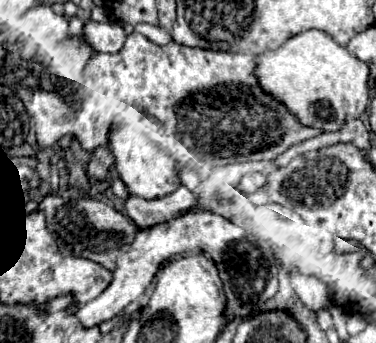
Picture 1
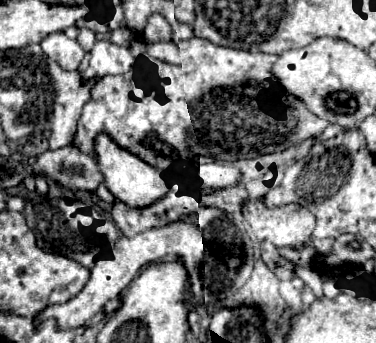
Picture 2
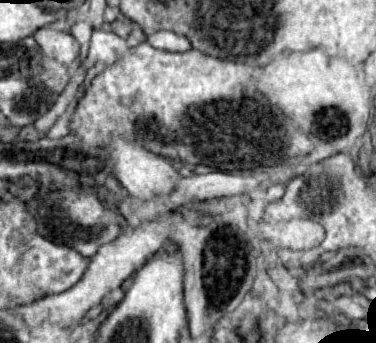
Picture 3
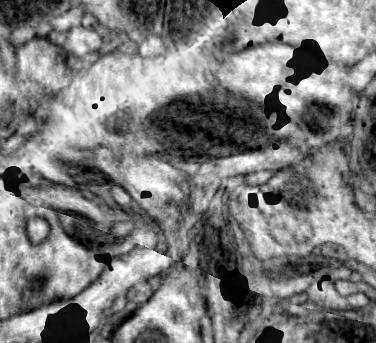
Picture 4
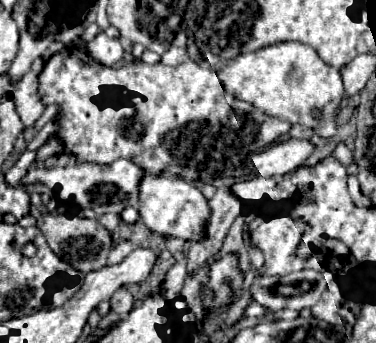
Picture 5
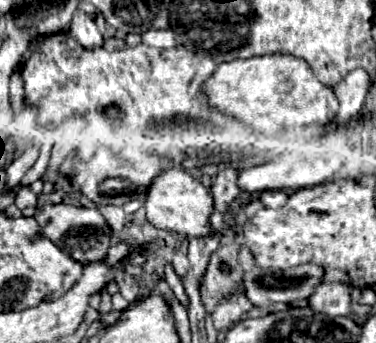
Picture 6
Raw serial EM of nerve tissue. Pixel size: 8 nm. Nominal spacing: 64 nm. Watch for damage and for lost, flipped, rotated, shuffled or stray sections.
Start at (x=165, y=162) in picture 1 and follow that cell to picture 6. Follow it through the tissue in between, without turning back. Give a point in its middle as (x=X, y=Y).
(x=174, y=200)

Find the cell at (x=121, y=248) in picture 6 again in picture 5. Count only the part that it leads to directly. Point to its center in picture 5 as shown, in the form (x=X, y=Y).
(x=122, y=250)

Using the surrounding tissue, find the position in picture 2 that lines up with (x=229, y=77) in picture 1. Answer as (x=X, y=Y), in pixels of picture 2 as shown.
(x=258, y=73)

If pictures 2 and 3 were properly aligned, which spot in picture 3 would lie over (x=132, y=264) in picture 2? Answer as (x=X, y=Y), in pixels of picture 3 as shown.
(x=135, y=254)

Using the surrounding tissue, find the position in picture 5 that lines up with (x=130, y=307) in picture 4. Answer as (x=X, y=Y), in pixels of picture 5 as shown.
(x=112, y=318)

